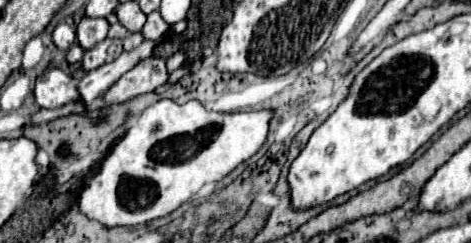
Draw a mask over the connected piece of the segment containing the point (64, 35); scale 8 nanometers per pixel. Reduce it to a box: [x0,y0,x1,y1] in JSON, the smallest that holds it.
[53,23,77,51]

